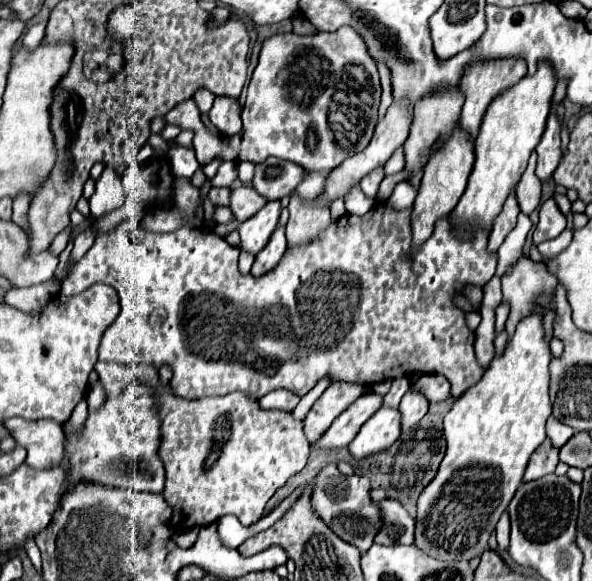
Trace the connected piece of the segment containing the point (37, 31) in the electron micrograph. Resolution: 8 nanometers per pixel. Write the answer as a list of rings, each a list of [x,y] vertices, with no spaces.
[[[46,23],[32,25],[32,27],[24,33],[24,37],[22,37],[22,45],[24,45],[28,51],[34,51],[34,49],[40,45],[42,37],[44,37],[44,29],[46,29]]]

